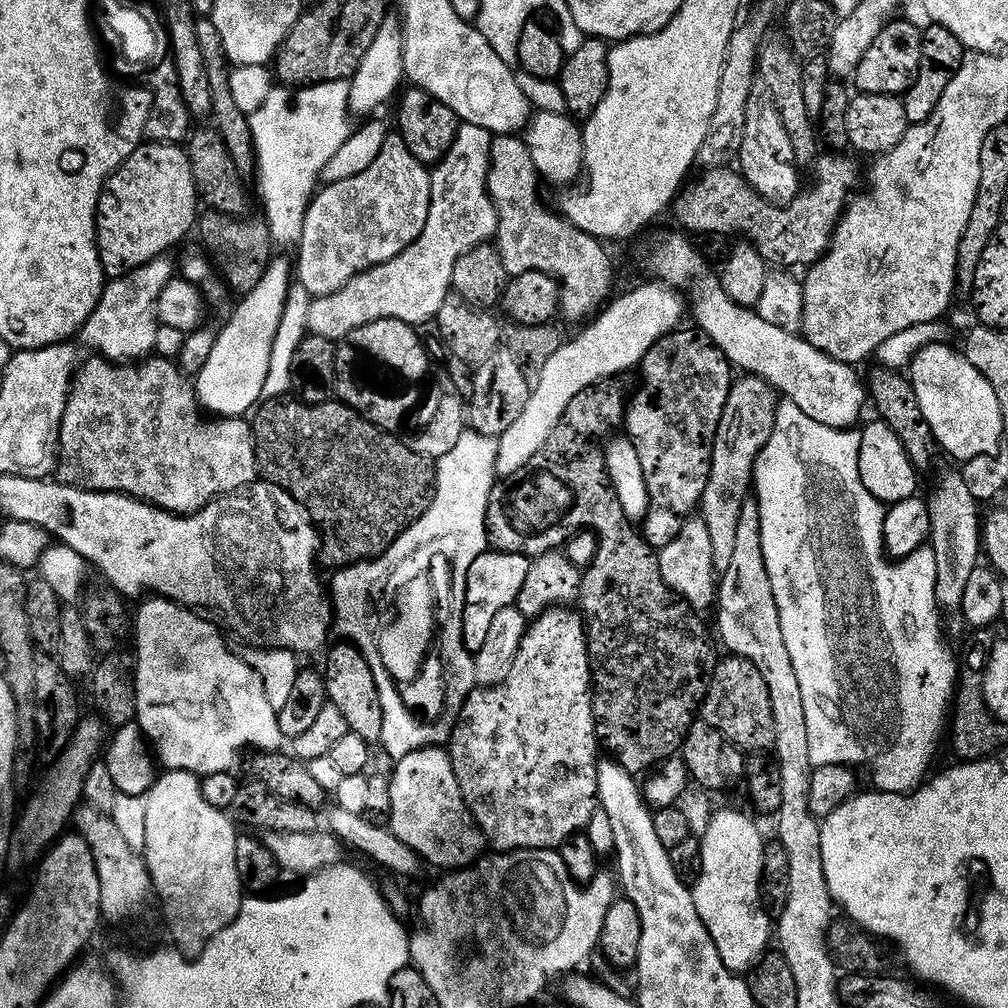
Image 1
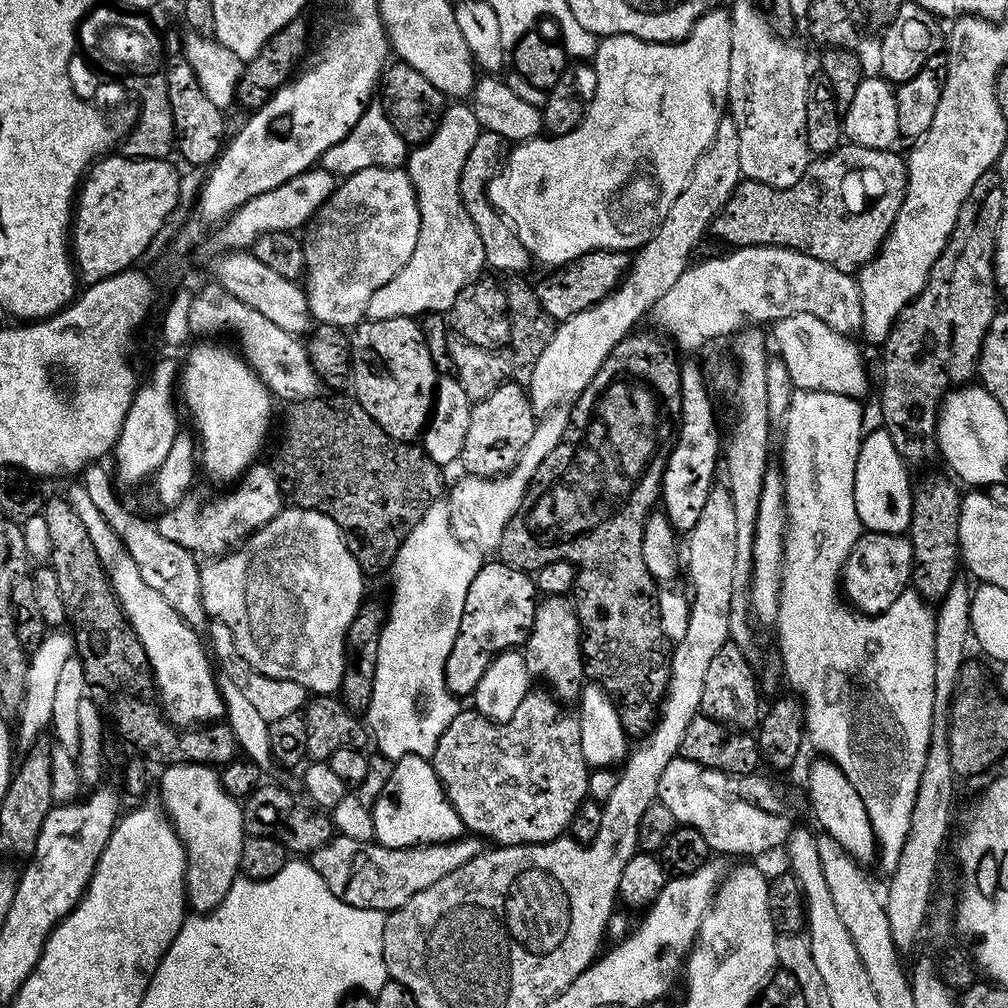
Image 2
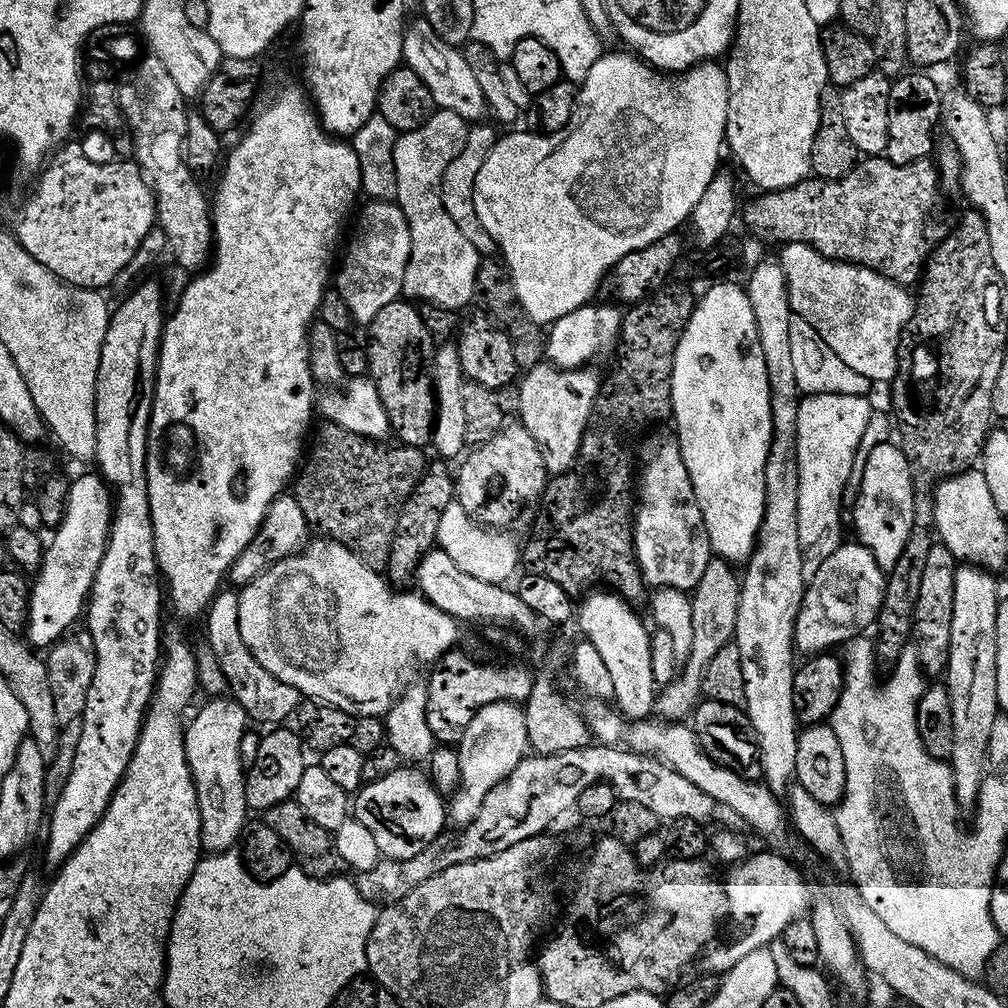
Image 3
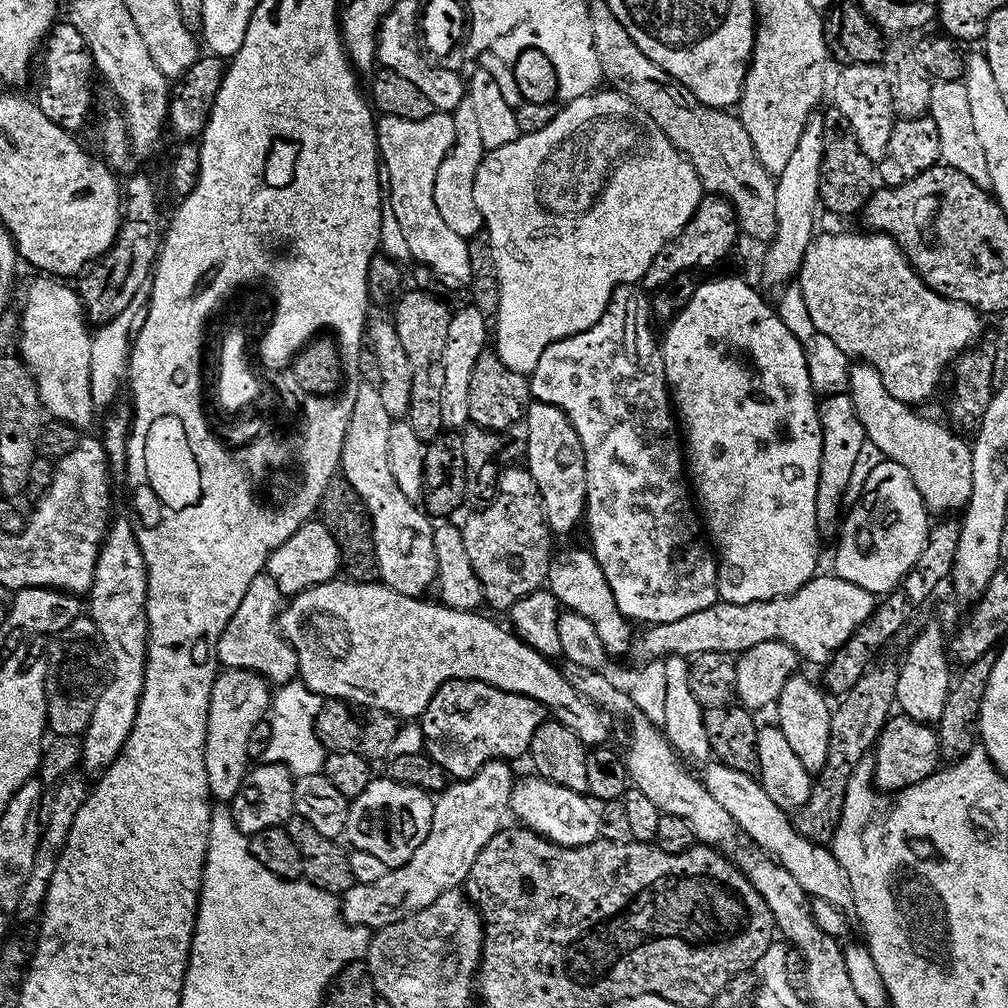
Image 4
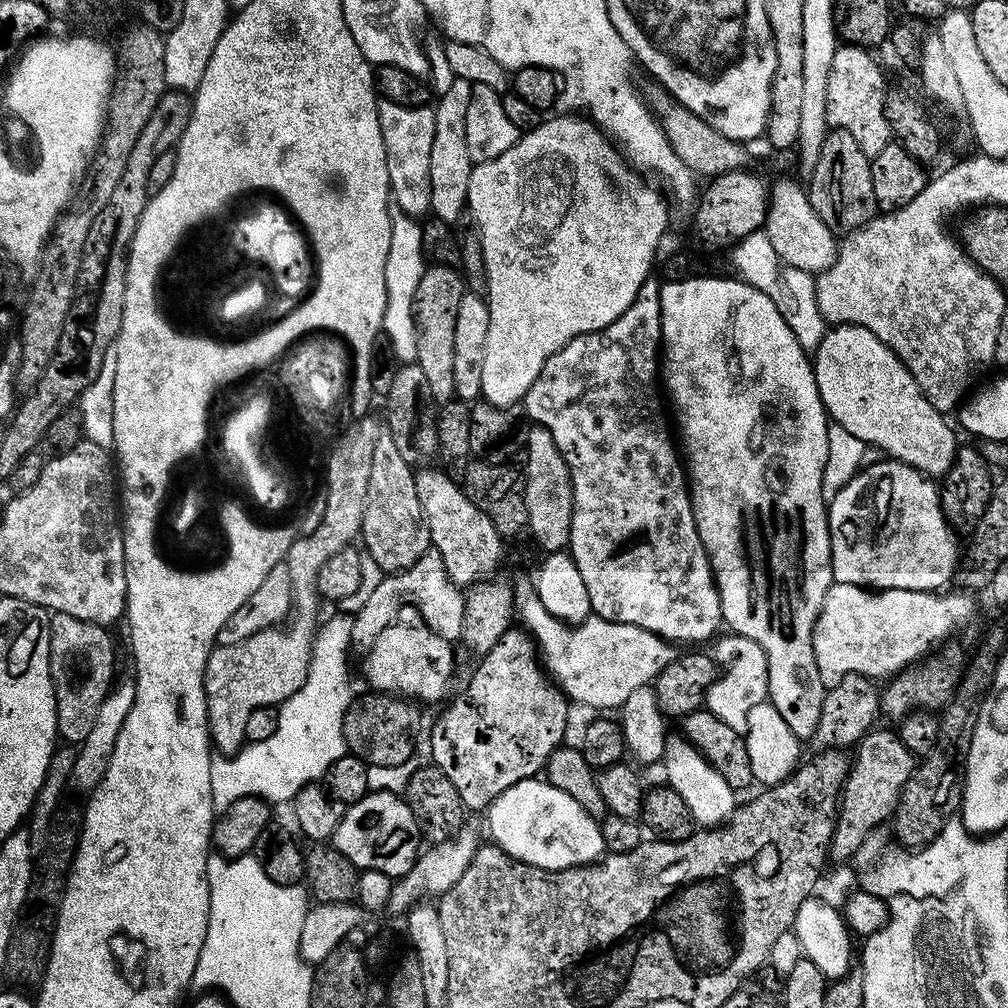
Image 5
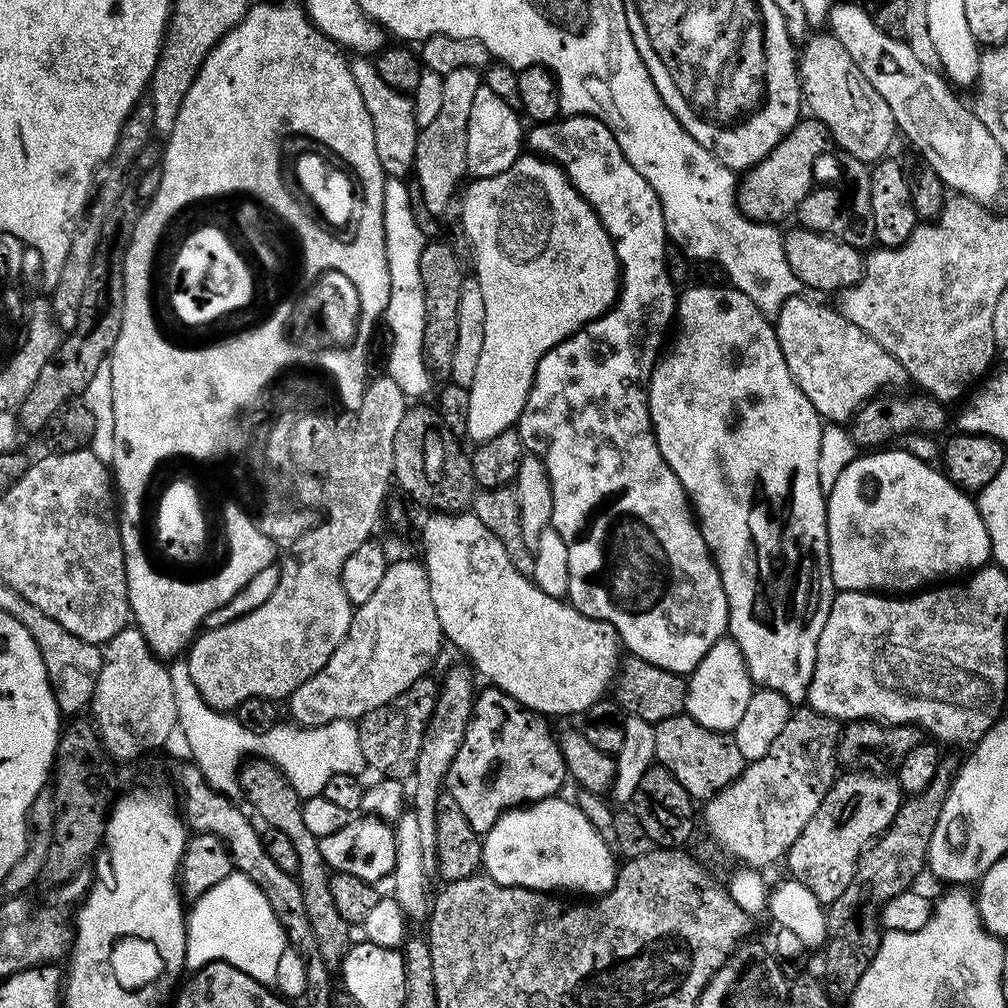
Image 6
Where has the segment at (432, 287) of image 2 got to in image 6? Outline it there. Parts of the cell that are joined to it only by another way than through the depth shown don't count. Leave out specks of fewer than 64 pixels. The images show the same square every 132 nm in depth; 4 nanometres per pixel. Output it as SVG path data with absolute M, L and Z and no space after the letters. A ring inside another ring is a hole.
M356 58L351 61L354 74L354 86L362 90L362 102L370 114L374 125L374 146L378 149L378 162L382 162L385 177L404 178L416 167L416 123L415 106L411 95L386 86L382 74L378 74L375 63L368 58ZM408 172L408 175L406 175Z

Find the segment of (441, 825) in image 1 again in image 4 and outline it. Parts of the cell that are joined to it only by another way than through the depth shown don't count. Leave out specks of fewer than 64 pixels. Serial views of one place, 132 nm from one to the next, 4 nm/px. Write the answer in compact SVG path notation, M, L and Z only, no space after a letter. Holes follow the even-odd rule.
M374 778L350 804L346 839L353 849L380 858L387 866L404 864L430 834L433 797L423 788L391 778Z

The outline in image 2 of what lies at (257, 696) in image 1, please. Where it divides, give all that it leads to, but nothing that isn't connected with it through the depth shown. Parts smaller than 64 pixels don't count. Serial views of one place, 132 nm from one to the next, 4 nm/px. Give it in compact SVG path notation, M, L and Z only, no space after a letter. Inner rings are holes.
M75 482L64 490L64 495L70 506L74 506L78 518L86 522L86 530L98 554L102 558L117 555L112 564L110 560L112 591L120 600L120 609L136 631L136 637L142 642L164 715L177 726L199 726L219 721L225 715L224 702L217 684L218 676L201 633L189 625L162 594L142 580L134 558L122 550L121 540L98 512L85 486Z

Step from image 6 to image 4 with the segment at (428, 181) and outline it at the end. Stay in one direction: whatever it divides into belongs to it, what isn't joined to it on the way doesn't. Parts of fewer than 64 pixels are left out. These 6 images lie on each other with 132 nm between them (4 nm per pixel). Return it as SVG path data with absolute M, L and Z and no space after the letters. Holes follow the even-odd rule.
M467 98L452 113L454 118L454 142L442 158L438 166L438 174L434 178L434 206L438 206L438 214L454 230L454 234L465 238L481 235L484 219L478 210L478 202L474 202L474 174L478 174L478 166L484 161L486 149L483 146L481 131L478 130L477 115L474 114L473 103Z

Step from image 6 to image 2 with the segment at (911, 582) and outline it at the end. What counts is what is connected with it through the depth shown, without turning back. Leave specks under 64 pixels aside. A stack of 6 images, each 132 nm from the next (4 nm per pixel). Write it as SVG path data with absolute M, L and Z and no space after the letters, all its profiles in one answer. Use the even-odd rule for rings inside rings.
M877 426L863 437L856 469L854 470L854 506L861 525L869 532L904 534L910 526L913 481L908 481L909 465L898 454L894 438L883 427Z

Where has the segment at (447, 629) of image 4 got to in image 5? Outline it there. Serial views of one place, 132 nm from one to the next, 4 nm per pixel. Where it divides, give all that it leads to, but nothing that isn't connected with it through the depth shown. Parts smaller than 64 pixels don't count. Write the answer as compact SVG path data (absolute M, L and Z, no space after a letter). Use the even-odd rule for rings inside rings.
M393 622L387 628L383 628L370 642L372 653L364 660L364 676L368 679L369 689L380 694L391 694L401 698L407 698L413 702L420 700L440 700L448 683L452 680L452 648L453 645L442 639L436 632L427 626L415 628L412 624L400 624Z

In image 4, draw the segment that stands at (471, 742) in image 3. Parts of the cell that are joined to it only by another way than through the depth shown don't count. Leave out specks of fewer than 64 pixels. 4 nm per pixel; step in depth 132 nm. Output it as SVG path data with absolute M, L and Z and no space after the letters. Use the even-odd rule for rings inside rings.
M503 759L491 760L482 765L481 769L474 773L470 779L456 780L452 782L452 785L449 783L439 793L441 796L435 797L432 806L430 834L426 834L422 846L418 846L418 850L414 850L414 854L410 854L406 863L389 867L378 881L365 884L356 882L351 888L344 891L342 899L339 901L340 914L344 921L351 925L357 924L363 928L375 930L398 922L411 912L417 912L422 906L428 906L434 898L438 898L443 892L451 892L463 885L474 866L474 858L478 858L482 846L486 846L486 842L490 842L490 838L495 832L500 831L505 823L504 812L506 816L514 787L512 772L507 766L509 765Z

